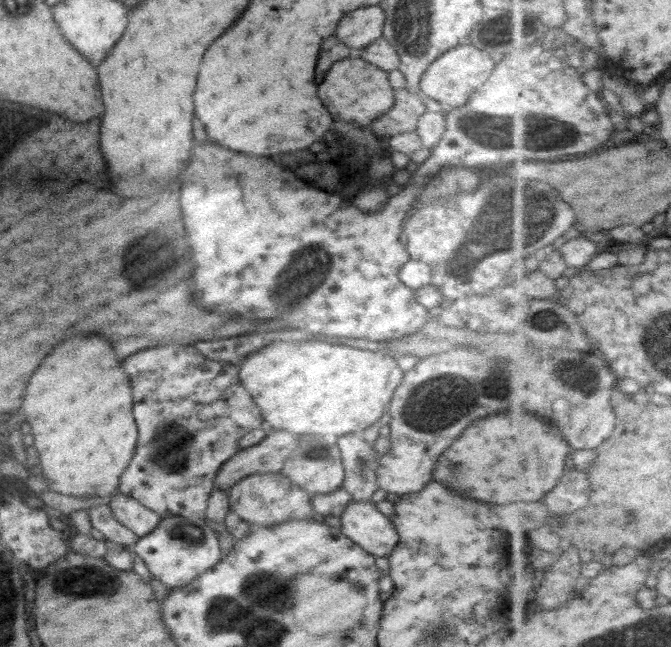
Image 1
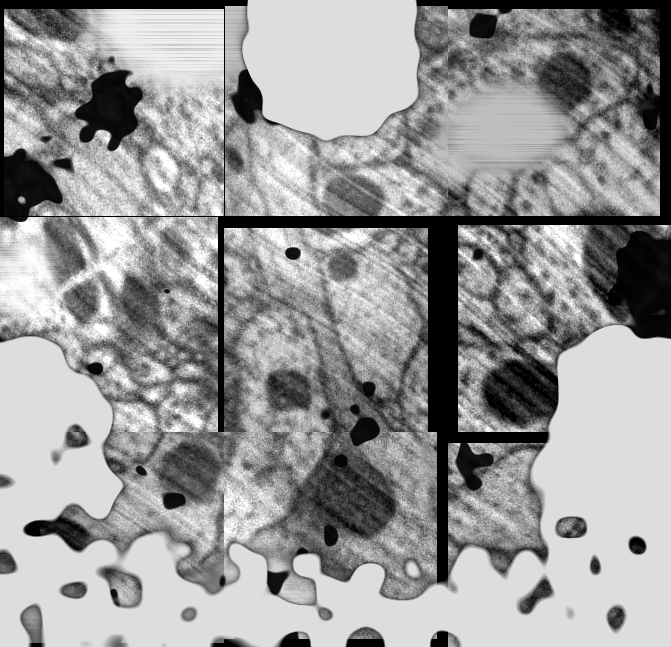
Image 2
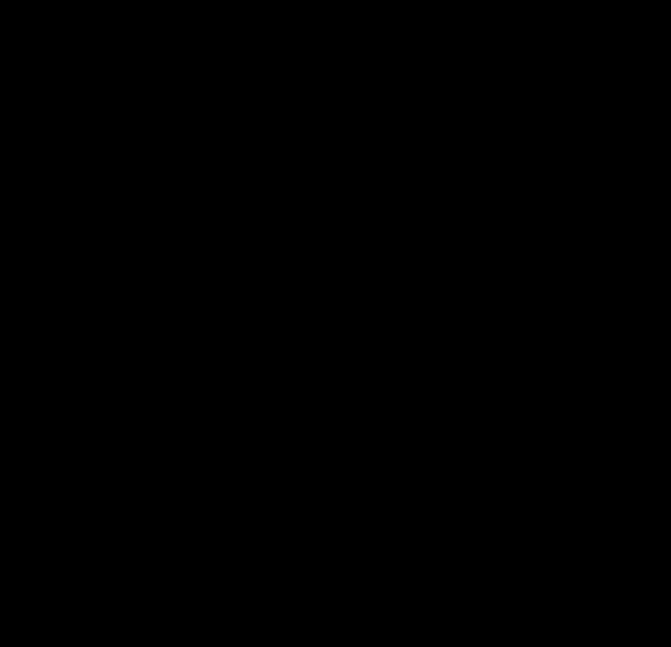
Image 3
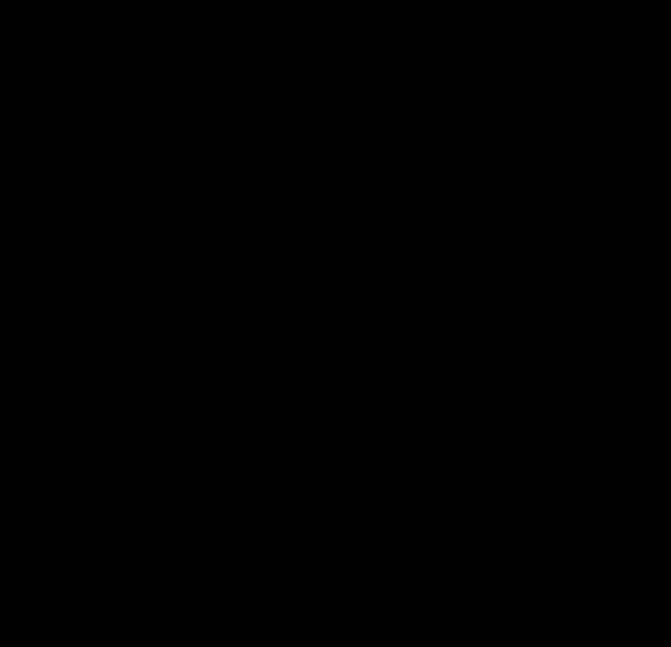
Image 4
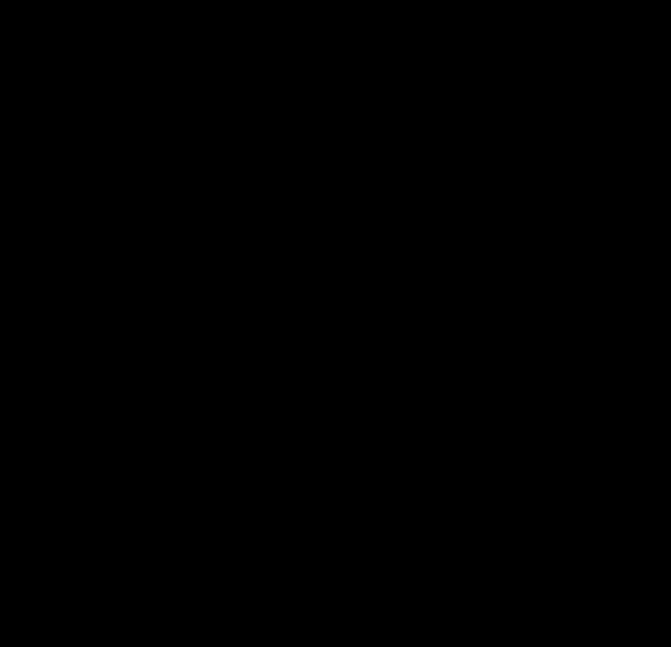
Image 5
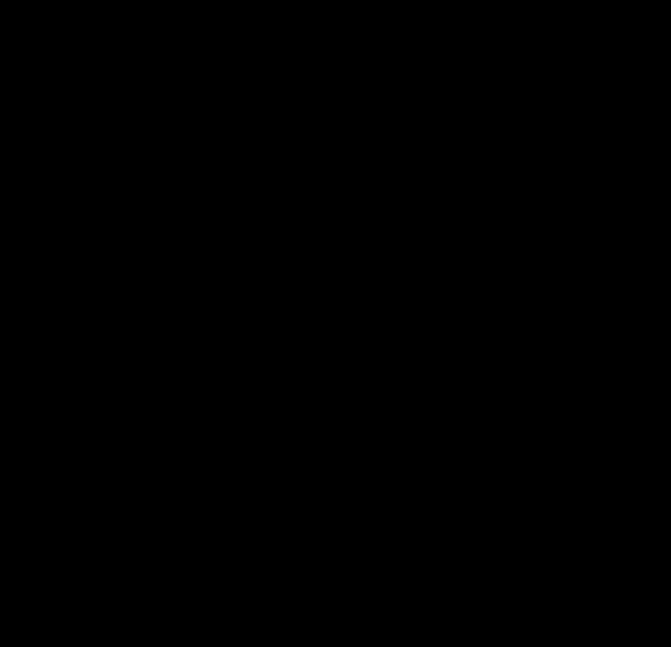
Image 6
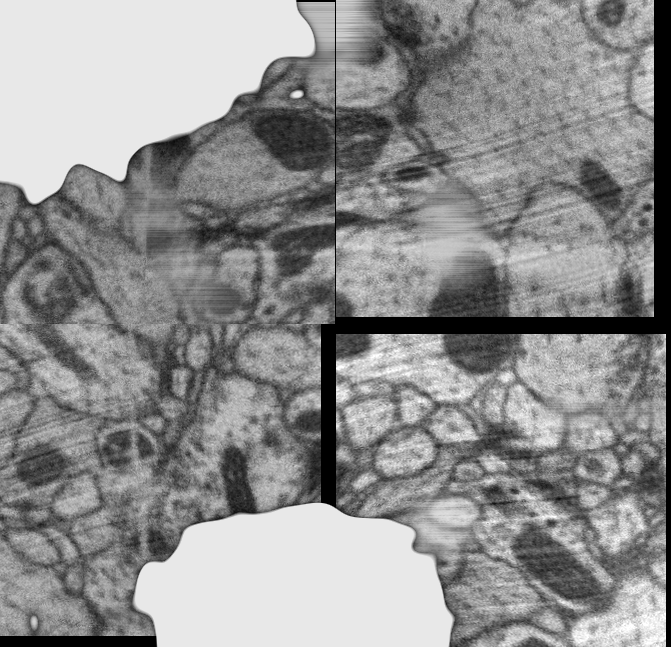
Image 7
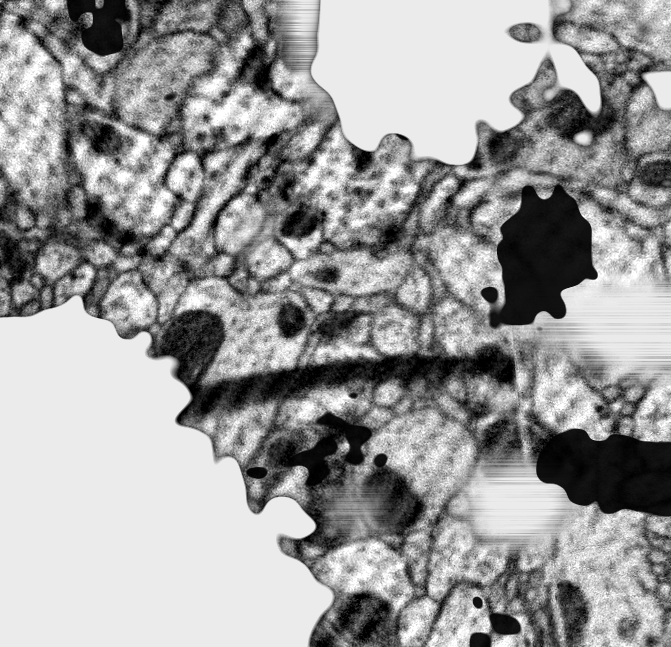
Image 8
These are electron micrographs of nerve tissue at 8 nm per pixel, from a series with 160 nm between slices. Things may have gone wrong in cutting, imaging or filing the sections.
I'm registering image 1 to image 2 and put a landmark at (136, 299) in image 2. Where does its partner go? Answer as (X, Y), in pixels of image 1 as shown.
(470, 173)

